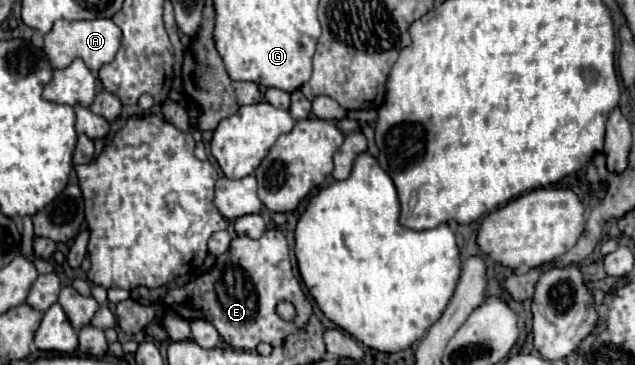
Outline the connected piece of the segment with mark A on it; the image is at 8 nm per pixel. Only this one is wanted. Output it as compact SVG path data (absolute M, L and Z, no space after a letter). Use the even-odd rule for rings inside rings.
M109 18L75 20L75 22L57 20L53 24L53 28L45 34L43 50L45 50L45 54L47 54L53 68L67 68L75 58L81 58L89 70L97 72L103 64L113 60L113 56L117 54L119 38L121 38L121 30Z

